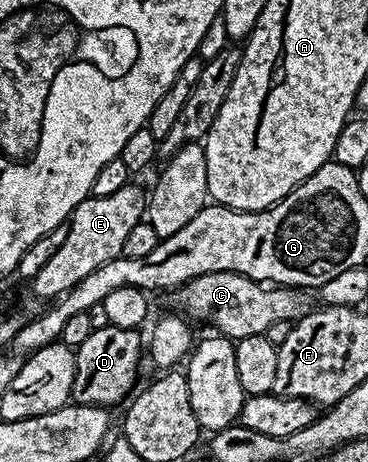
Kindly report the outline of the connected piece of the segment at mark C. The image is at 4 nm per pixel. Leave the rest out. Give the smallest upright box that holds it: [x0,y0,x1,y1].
[170,271,309,341]

